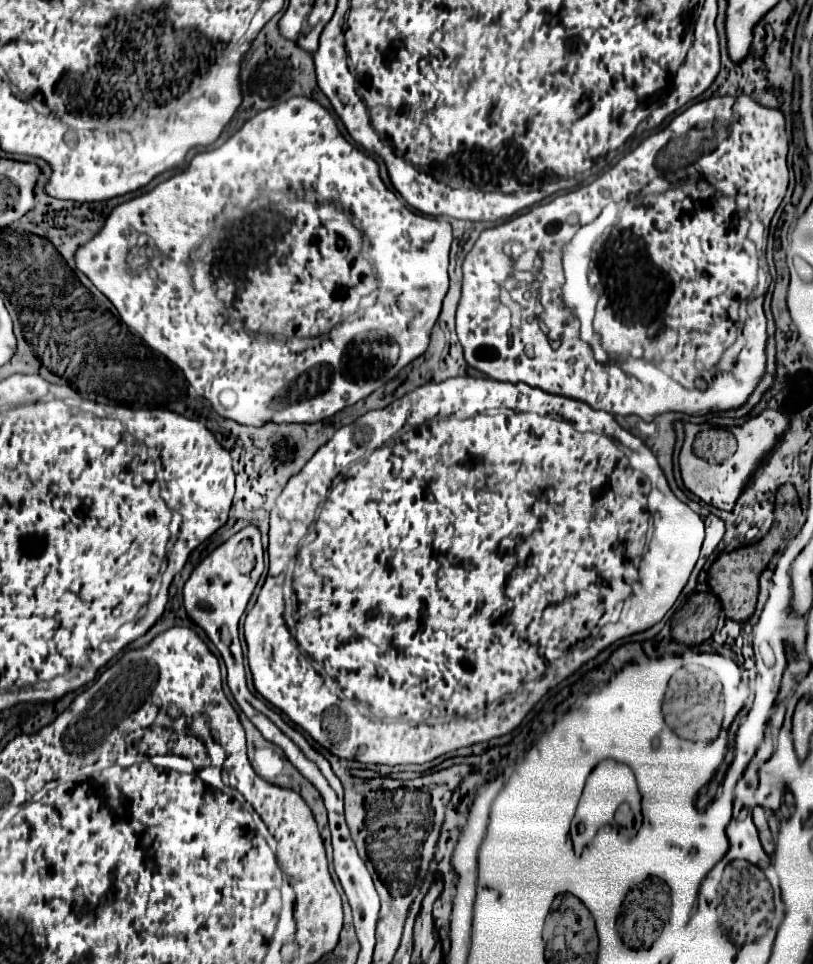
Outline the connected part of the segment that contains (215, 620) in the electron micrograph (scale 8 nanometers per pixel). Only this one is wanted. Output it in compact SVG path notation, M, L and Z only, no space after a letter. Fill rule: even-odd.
M246 526L240 532L236 532L234 536L230 536L224 544L220 544L216 550L212 550L190 574L188 582L184 584L184 606L188 616L208 634L208 638L214 642L214 646L220 650L227 668L227 684L238 702L238 706L242 708L242 712L252 720L252 724L260 730L260 734L280 746L280 748L294 748L294 744L302 750L302 754L312 762L316 762L316 752L305 739L305 737L296 729L292 728L282 718L280 714L276 714L269 704L256 696L248 689L246 683L246 674L244 667L244 655L239 640L239 622L246 604L264 572L264 550L262 550L262 540L260 540L260 530L256 526ZM244 564L252 564L254 568L248 572L242 572ZM268 718L284 732L280 732Z

